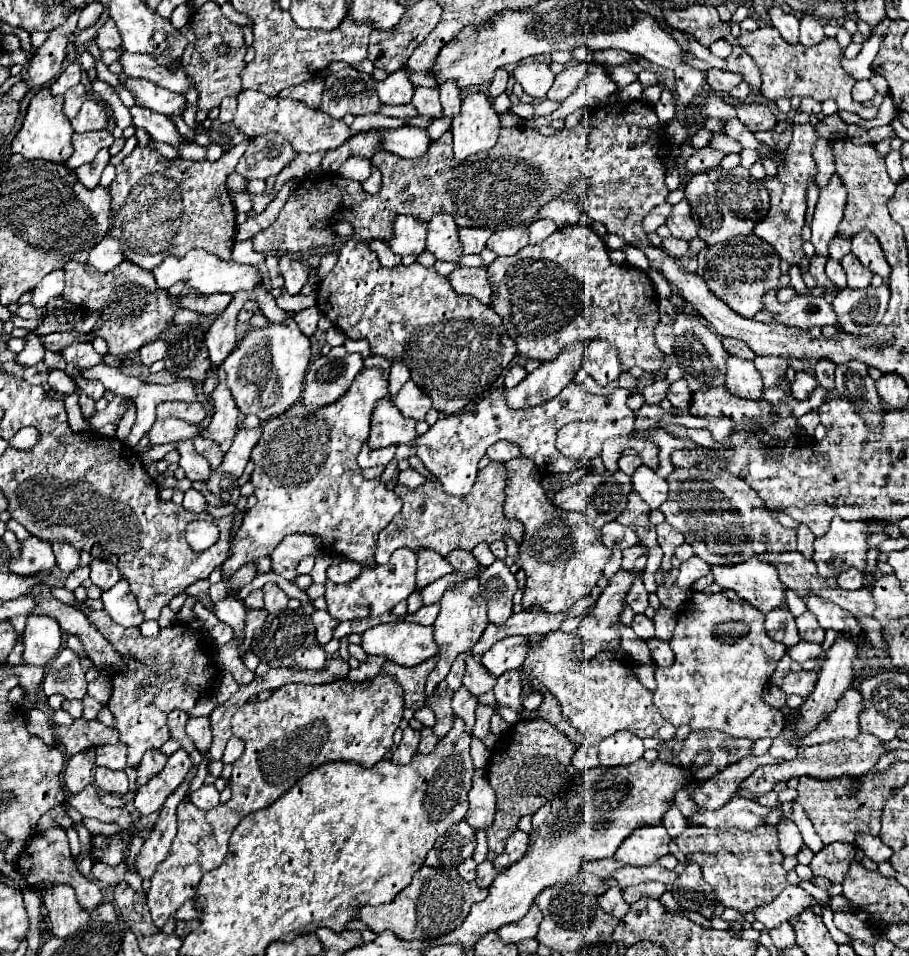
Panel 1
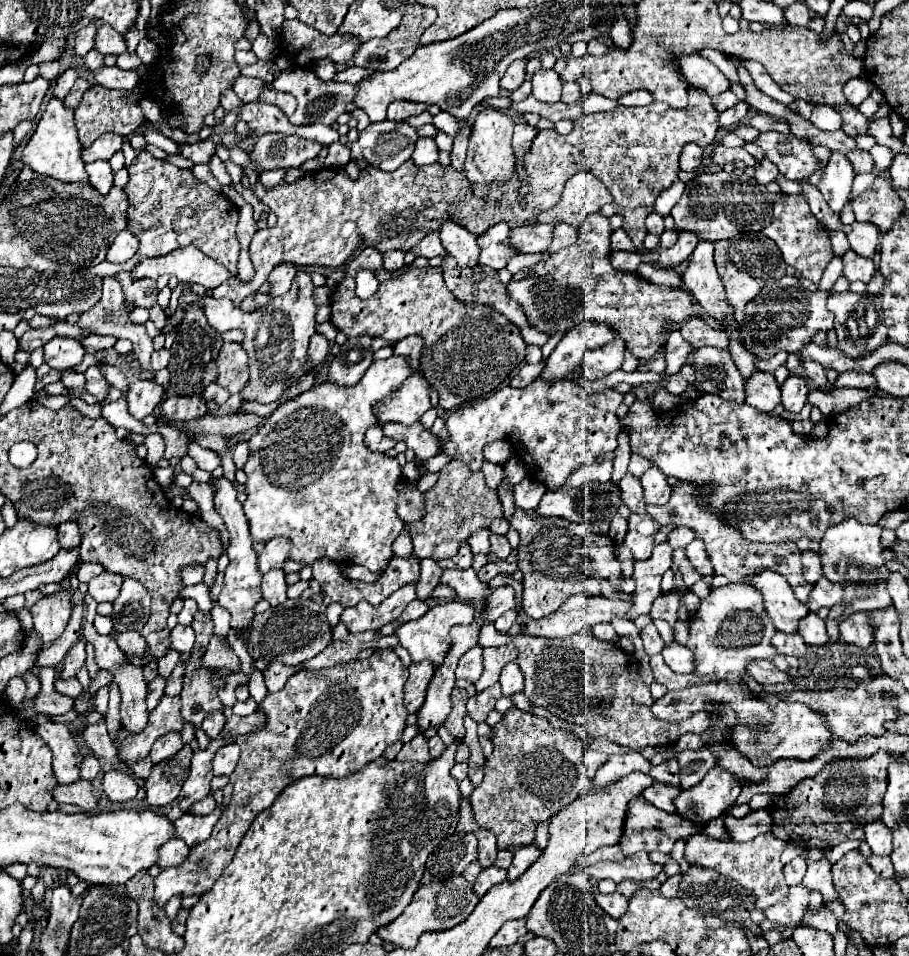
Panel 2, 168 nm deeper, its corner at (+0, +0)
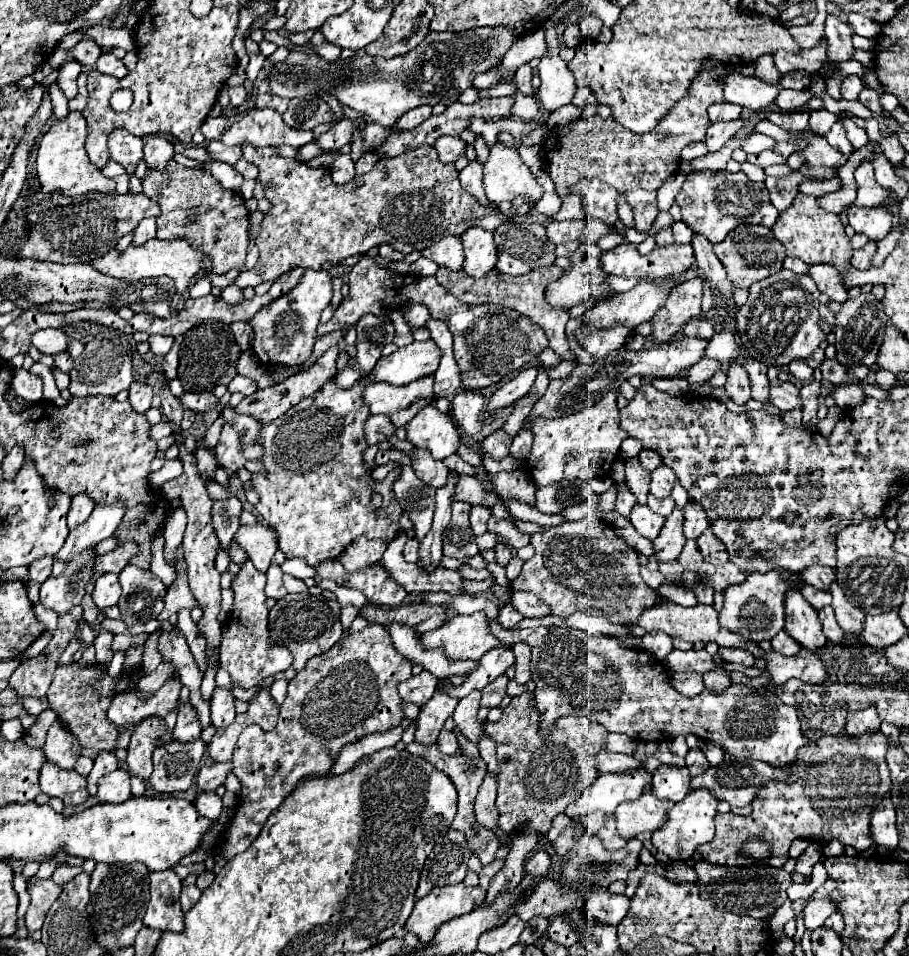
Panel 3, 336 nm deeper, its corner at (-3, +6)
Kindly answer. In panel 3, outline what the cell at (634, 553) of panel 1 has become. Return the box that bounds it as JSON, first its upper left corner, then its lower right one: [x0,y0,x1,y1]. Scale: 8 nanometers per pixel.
[629,504,665,542]

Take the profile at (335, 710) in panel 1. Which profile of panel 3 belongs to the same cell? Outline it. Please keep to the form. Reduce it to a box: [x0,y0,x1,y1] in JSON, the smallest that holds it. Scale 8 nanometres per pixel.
[219,624,411,860]

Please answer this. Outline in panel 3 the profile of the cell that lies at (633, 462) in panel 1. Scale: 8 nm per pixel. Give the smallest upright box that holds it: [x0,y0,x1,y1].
[639,450,661,472]

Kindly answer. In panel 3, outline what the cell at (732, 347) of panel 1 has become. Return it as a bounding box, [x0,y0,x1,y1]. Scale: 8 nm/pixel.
[683,320,713,340]

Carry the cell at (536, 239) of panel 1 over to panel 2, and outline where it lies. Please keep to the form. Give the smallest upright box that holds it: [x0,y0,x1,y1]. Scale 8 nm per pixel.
[550,224,578,252]

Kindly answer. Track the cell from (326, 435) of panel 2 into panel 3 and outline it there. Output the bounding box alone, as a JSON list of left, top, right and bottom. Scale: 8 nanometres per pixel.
[251,340,441,566]

